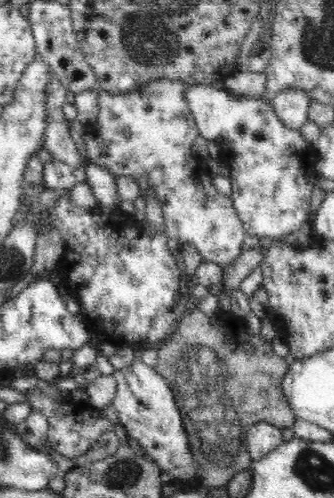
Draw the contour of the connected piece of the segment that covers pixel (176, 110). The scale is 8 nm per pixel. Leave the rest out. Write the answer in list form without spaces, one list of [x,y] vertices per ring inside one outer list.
[[[159,78],[146,83],[147,87],[134,89],[125,93],[111,94],[107,92],[107,90],[97,89],[98,92],[98,100],[99,100],[99,111],[97,115],[96,123],[96,131],[89,131],[87,135],[84,135],[84,139],[86,141],[86,151],[89,162],[96,163],[97,165],[101,165],[106,167],[111,173],[113,173],[115,179],[120,175],[131,176],[137,180],[137,184],[141,186],[141,195],[144,195],[145,199],[145,189],[148,187],[152,187],[156,192],[156,197],[161,203],[161,208],[163,212],[164,224],[165,224],[165,235],[168,239],[178,239],[182,244],[184,241],[189,243],[193,243],[199,253],[202,256],[202,260],[211,261],[212,263],[217,263],[222,270],[229,268],[232,265],[232,262],[235,262],[241,255],[243,249],[243,240],[246,237],[245,226],[243,226],[243,222],[241,222],[241,218],[239,218],[239,214],[237,214],[237,210],[235,210],[235,206],[233,205],[233,200],[231,196],[225,196],[220,192],[215,191],[211,185],[202,185],[199,182],[199,167],[197,167],[198,159],[196,159],[191,153],[191,145],[193,145],[193,141],[199,137],[200,132],[191,114],[191,108],[189,108],[189,104],[187,104],[187,98],[185,98],[185,91],[187,91],[187,87],[190,85],[181,80],[177,79],[169,79],[169,78]]]

